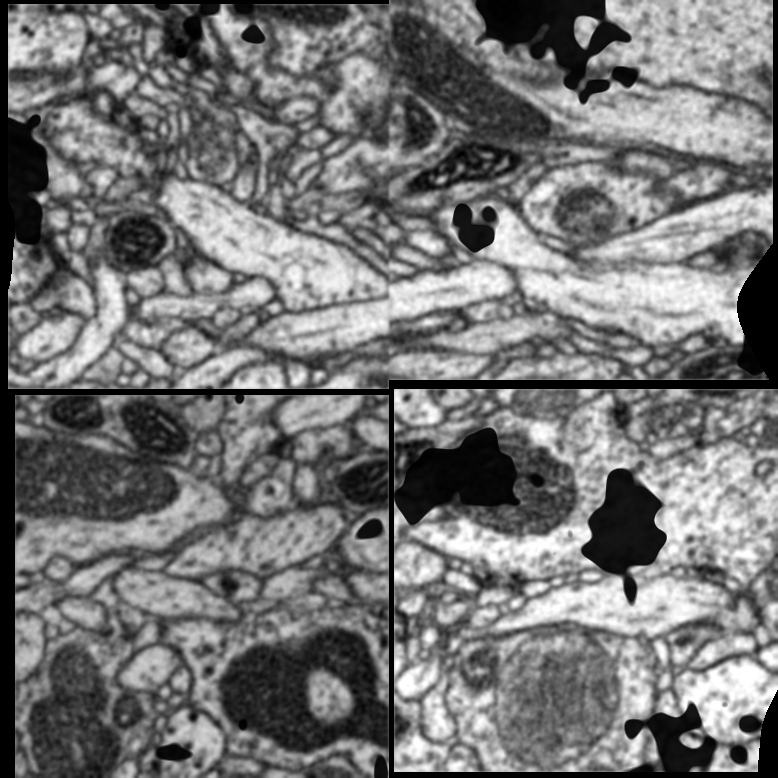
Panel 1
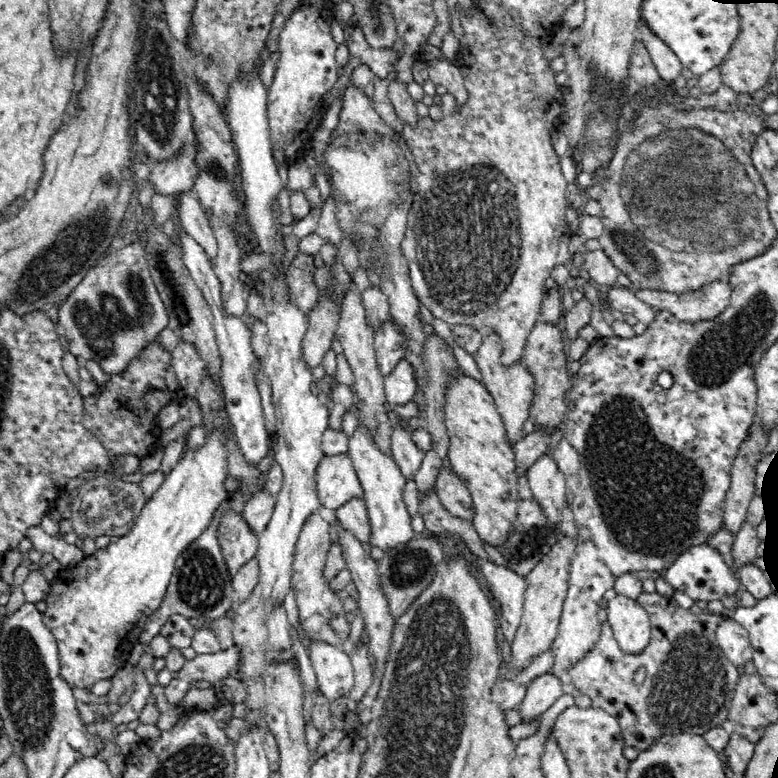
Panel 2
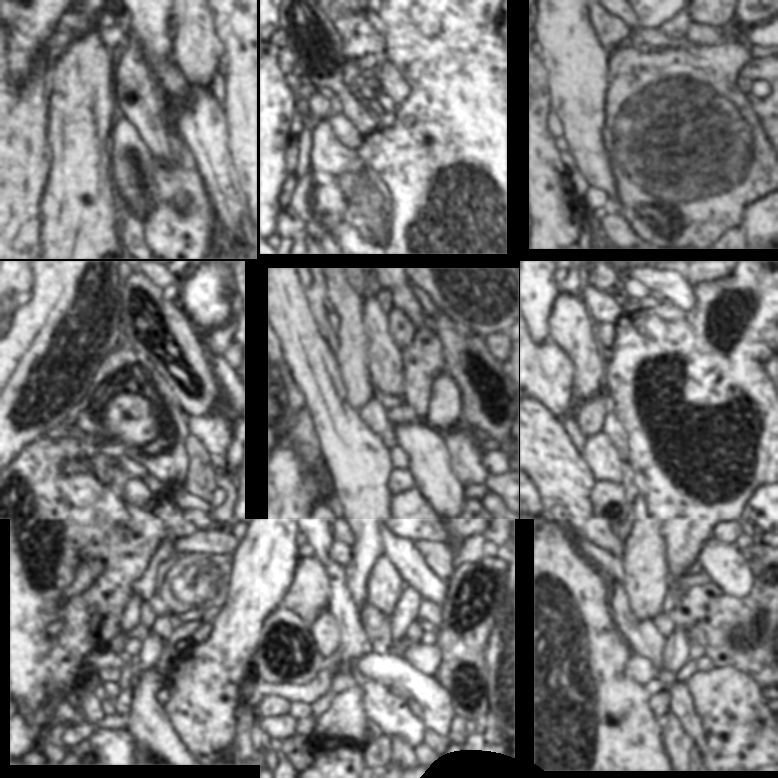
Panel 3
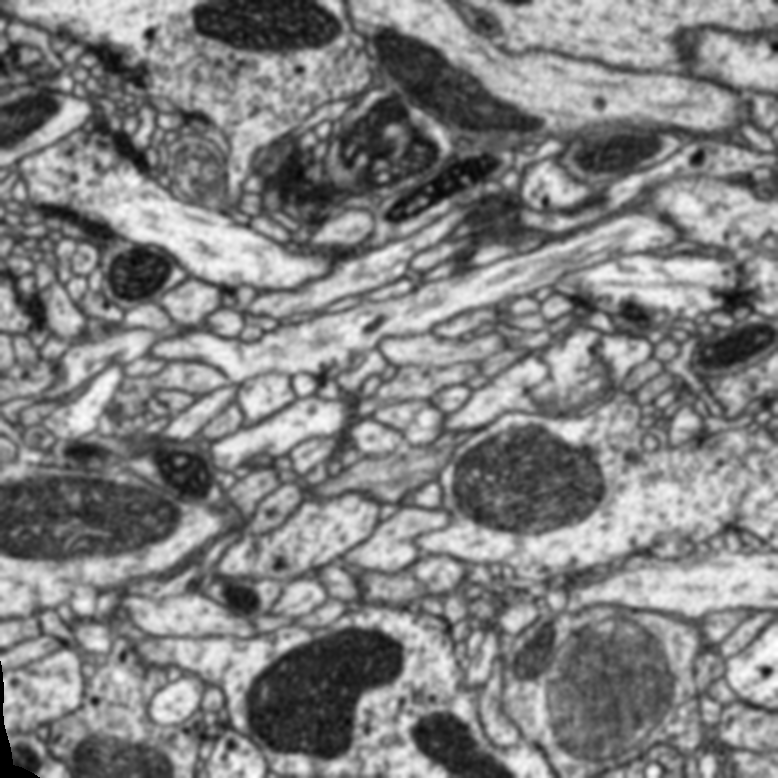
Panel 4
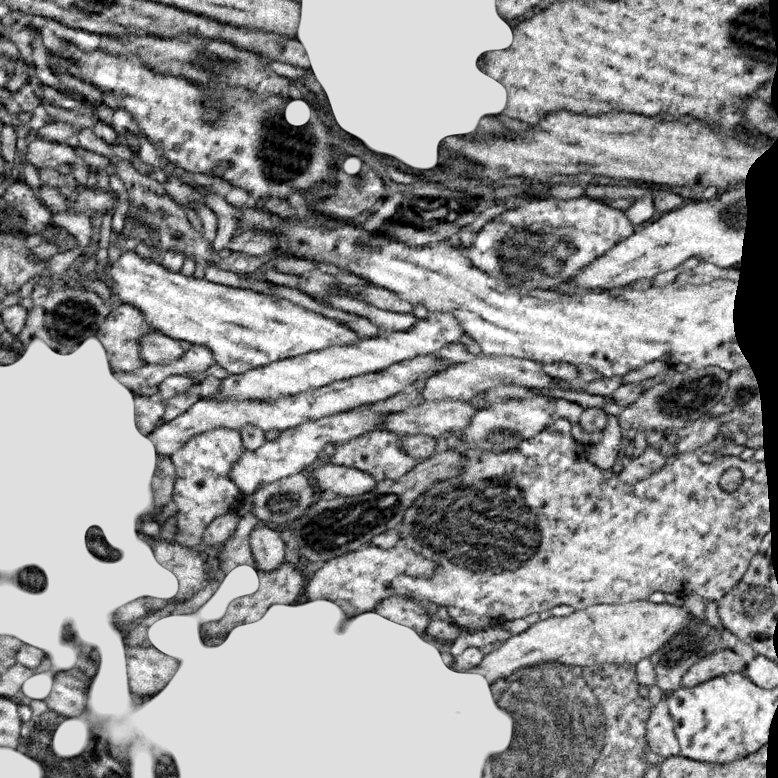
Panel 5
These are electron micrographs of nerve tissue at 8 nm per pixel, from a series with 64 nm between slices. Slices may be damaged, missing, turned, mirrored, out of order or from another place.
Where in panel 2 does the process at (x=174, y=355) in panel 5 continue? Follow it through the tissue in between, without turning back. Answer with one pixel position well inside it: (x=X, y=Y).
(x=239, y=544)

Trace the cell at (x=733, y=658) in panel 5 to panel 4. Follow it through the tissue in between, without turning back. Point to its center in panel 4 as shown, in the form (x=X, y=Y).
(x=752, y=627)

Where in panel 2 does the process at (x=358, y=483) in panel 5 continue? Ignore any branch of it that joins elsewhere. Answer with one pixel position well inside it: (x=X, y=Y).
(x=402, y=385)

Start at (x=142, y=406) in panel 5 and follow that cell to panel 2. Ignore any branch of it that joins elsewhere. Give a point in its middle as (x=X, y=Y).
(x=321, y=617)

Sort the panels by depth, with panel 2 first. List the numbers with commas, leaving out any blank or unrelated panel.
2, 4, 3, 1, 5

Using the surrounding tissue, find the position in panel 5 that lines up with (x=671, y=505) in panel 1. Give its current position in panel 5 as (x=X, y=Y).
(x=640, y=530)

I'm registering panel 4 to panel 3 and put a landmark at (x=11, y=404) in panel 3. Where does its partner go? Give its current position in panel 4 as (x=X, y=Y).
(x=400, y=26)

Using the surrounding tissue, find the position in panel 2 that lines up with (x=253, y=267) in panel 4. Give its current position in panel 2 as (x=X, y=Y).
(x=212, y=469)

